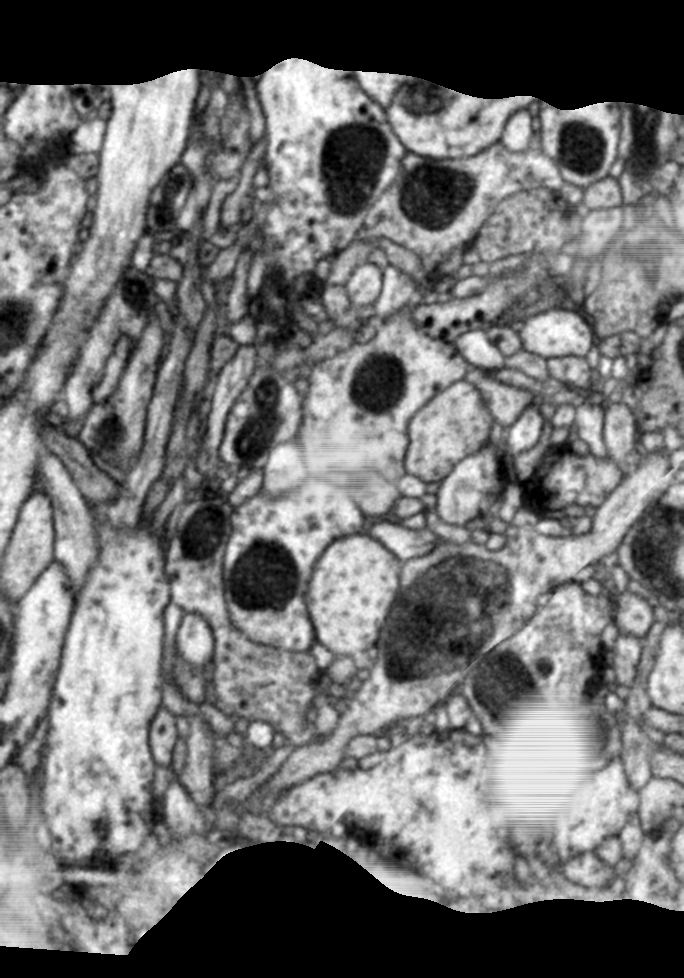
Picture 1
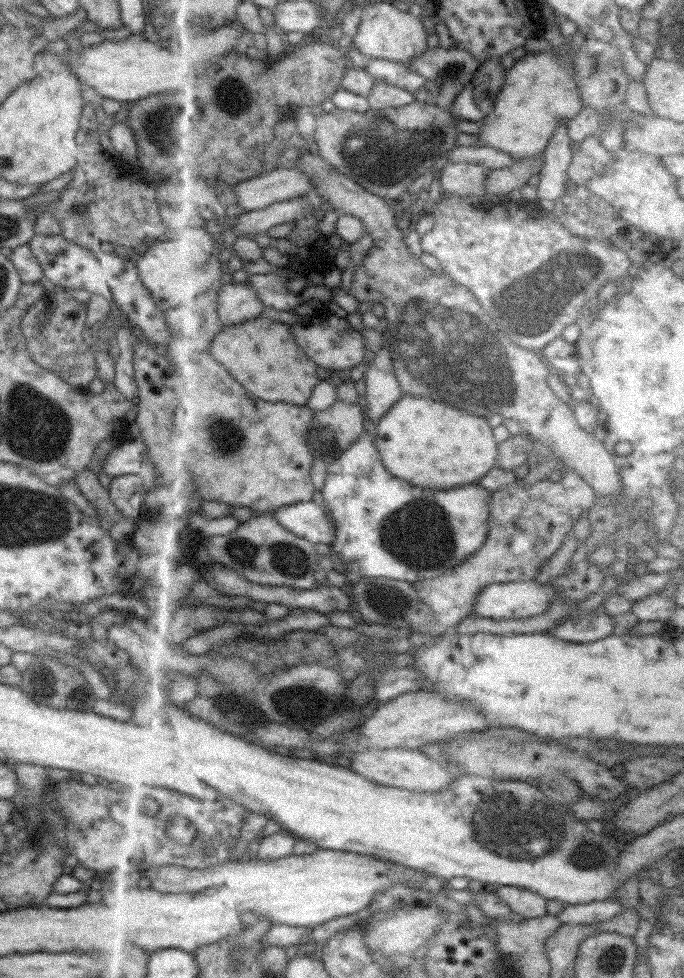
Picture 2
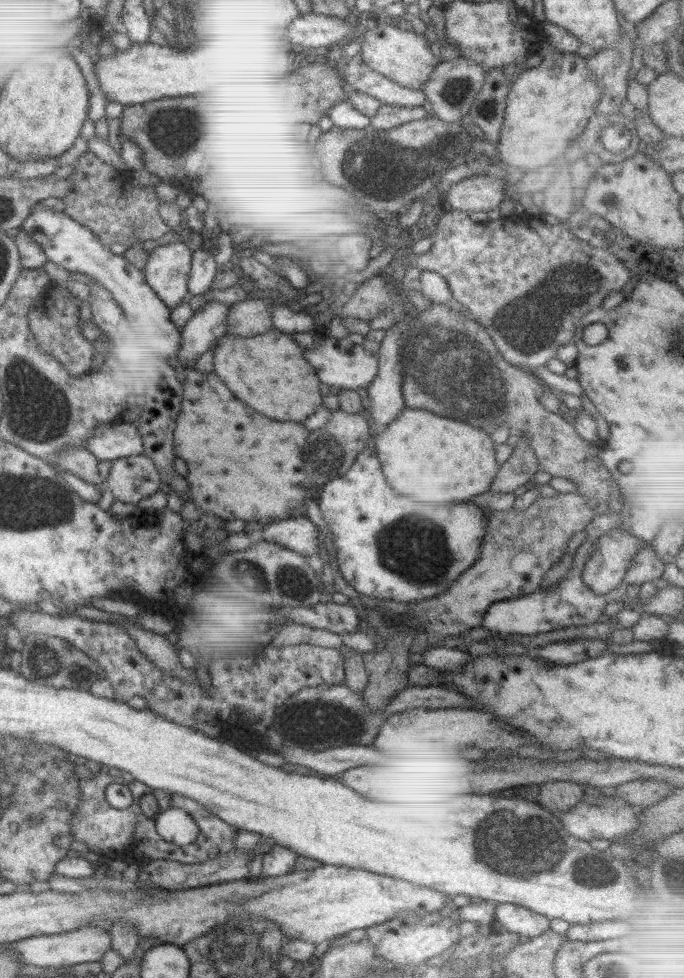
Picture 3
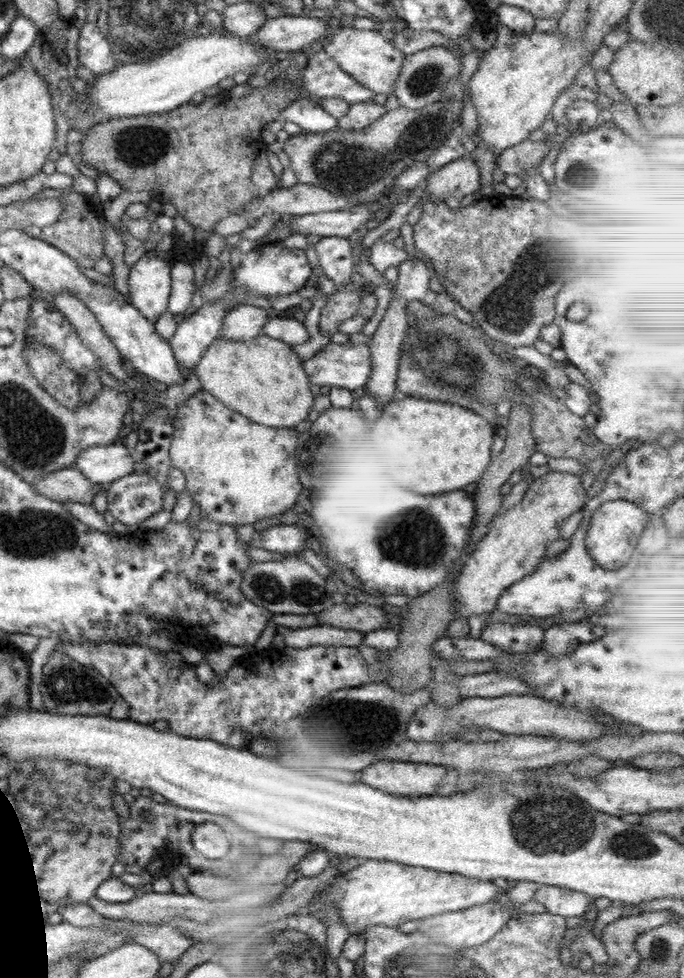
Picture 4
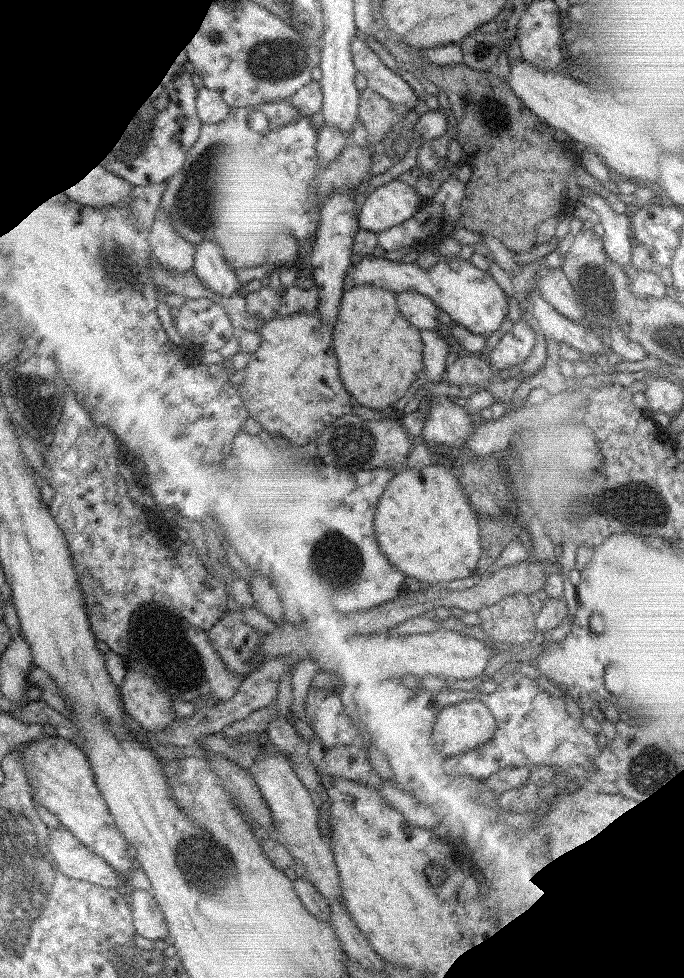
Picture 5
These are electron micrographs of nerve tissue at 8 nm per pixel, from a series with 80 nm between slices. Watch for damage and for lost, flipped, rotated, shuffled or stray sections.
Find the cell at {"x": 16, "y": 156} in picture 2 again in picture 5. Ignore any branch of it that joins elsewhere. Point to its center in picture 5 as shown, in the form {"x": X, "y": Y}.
{"x": 436, "y": 3}

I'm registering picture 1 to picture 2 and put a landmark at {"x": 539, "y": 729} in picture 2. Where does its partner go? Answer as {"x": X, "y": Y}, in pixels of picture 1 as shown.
{"x": 63, "y": 677}

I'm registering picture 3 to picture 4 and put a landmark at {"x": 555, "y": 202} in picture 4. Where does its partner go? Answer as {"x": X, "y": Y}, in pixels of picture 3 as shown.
{"x": 581, "y": 224}

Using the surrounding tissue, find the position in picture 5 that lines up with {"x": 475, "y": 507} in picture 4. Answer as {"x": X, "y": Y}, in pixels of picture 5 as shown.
{"x": 402, "y": 601}

